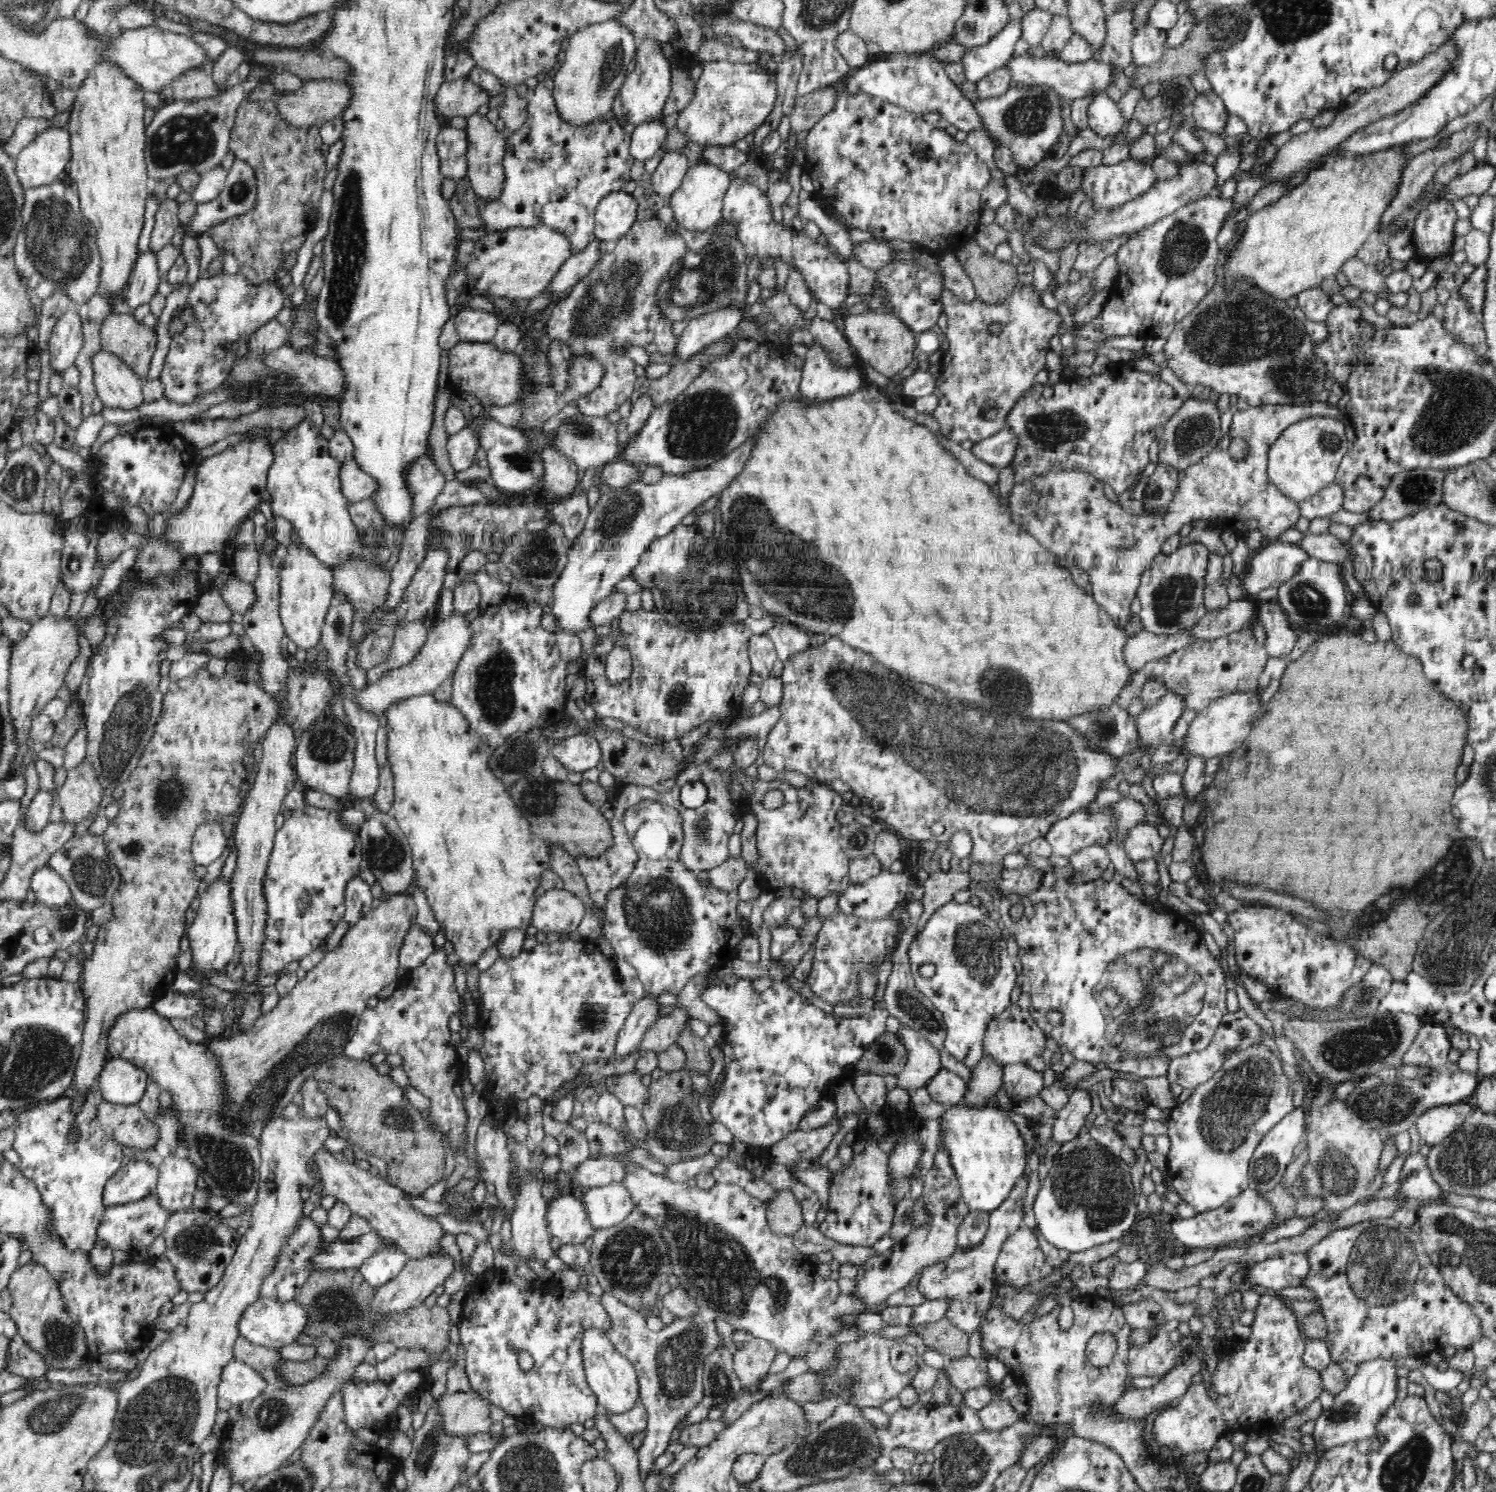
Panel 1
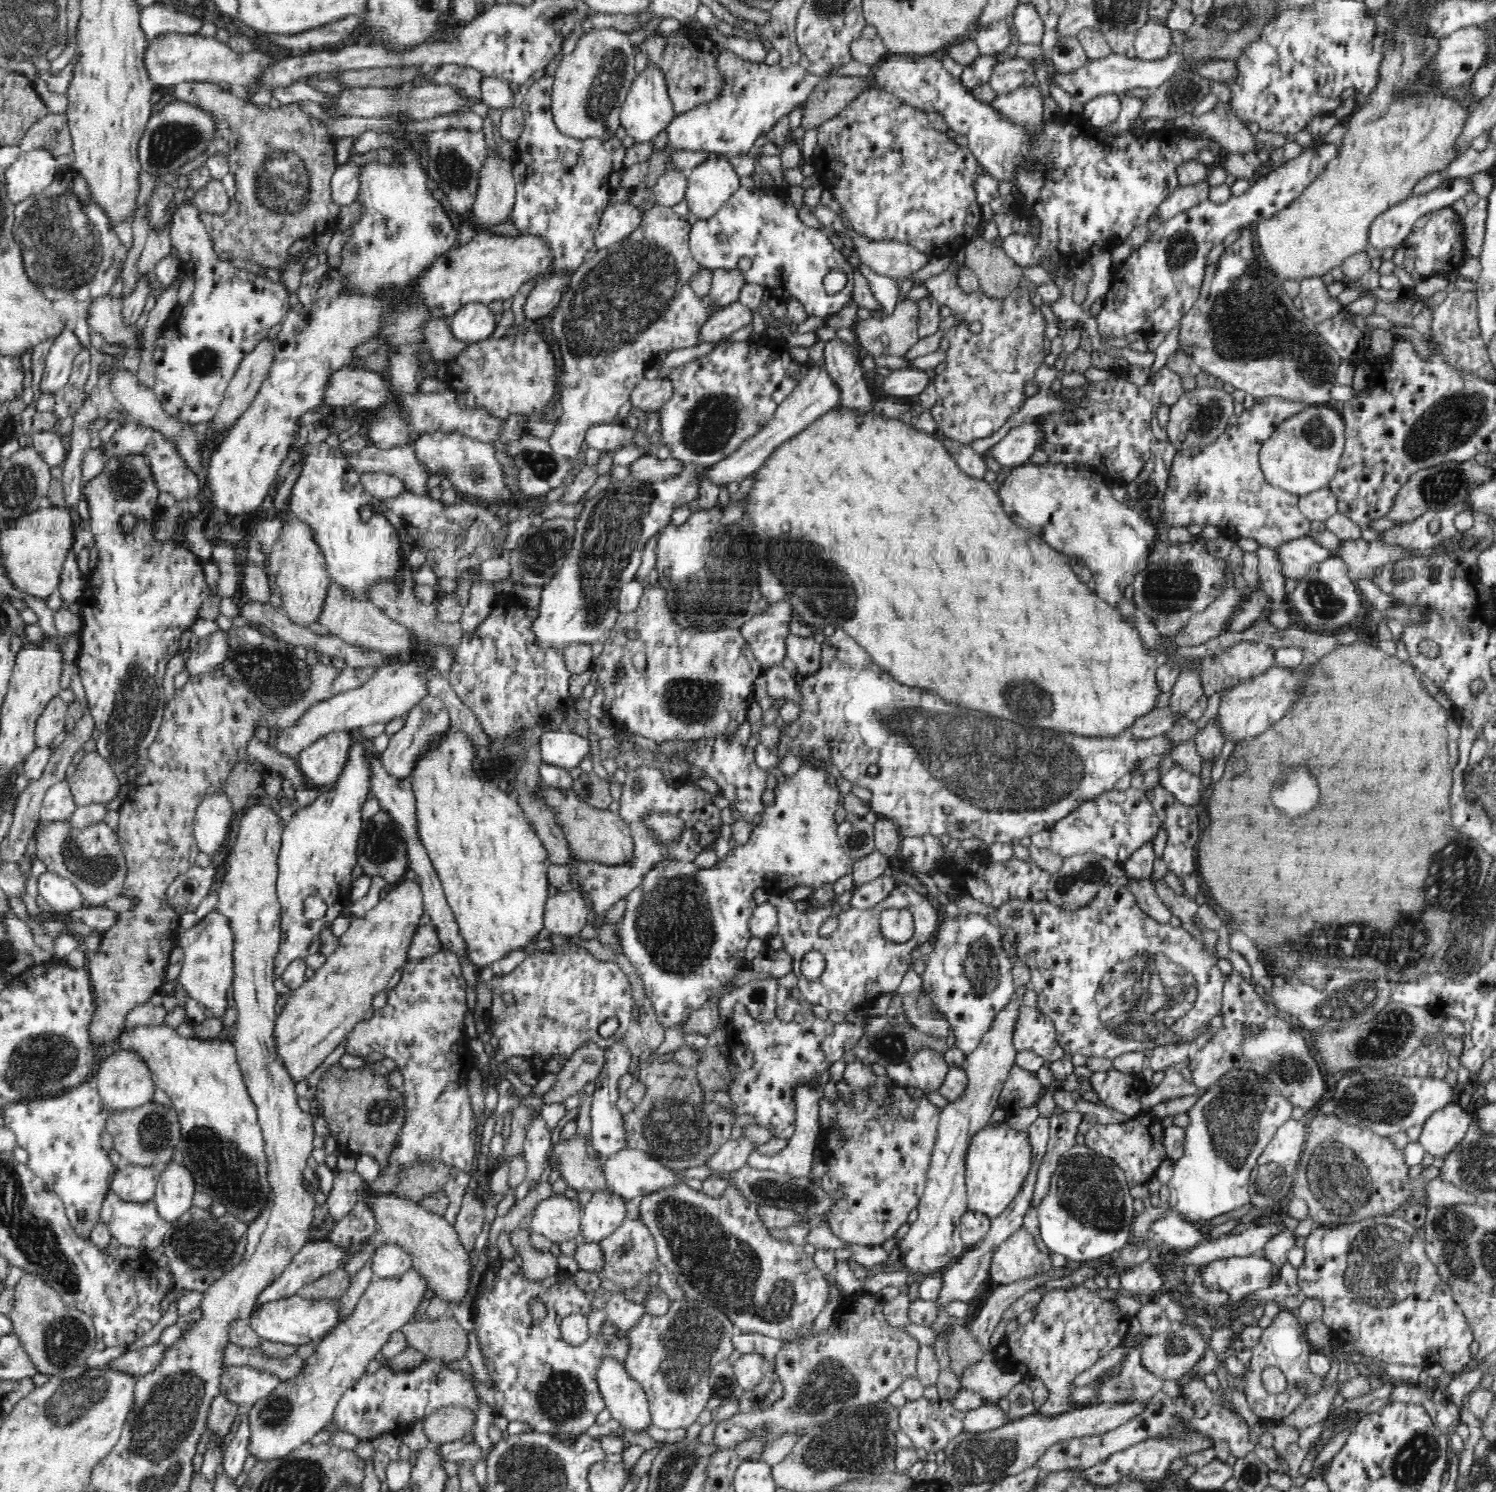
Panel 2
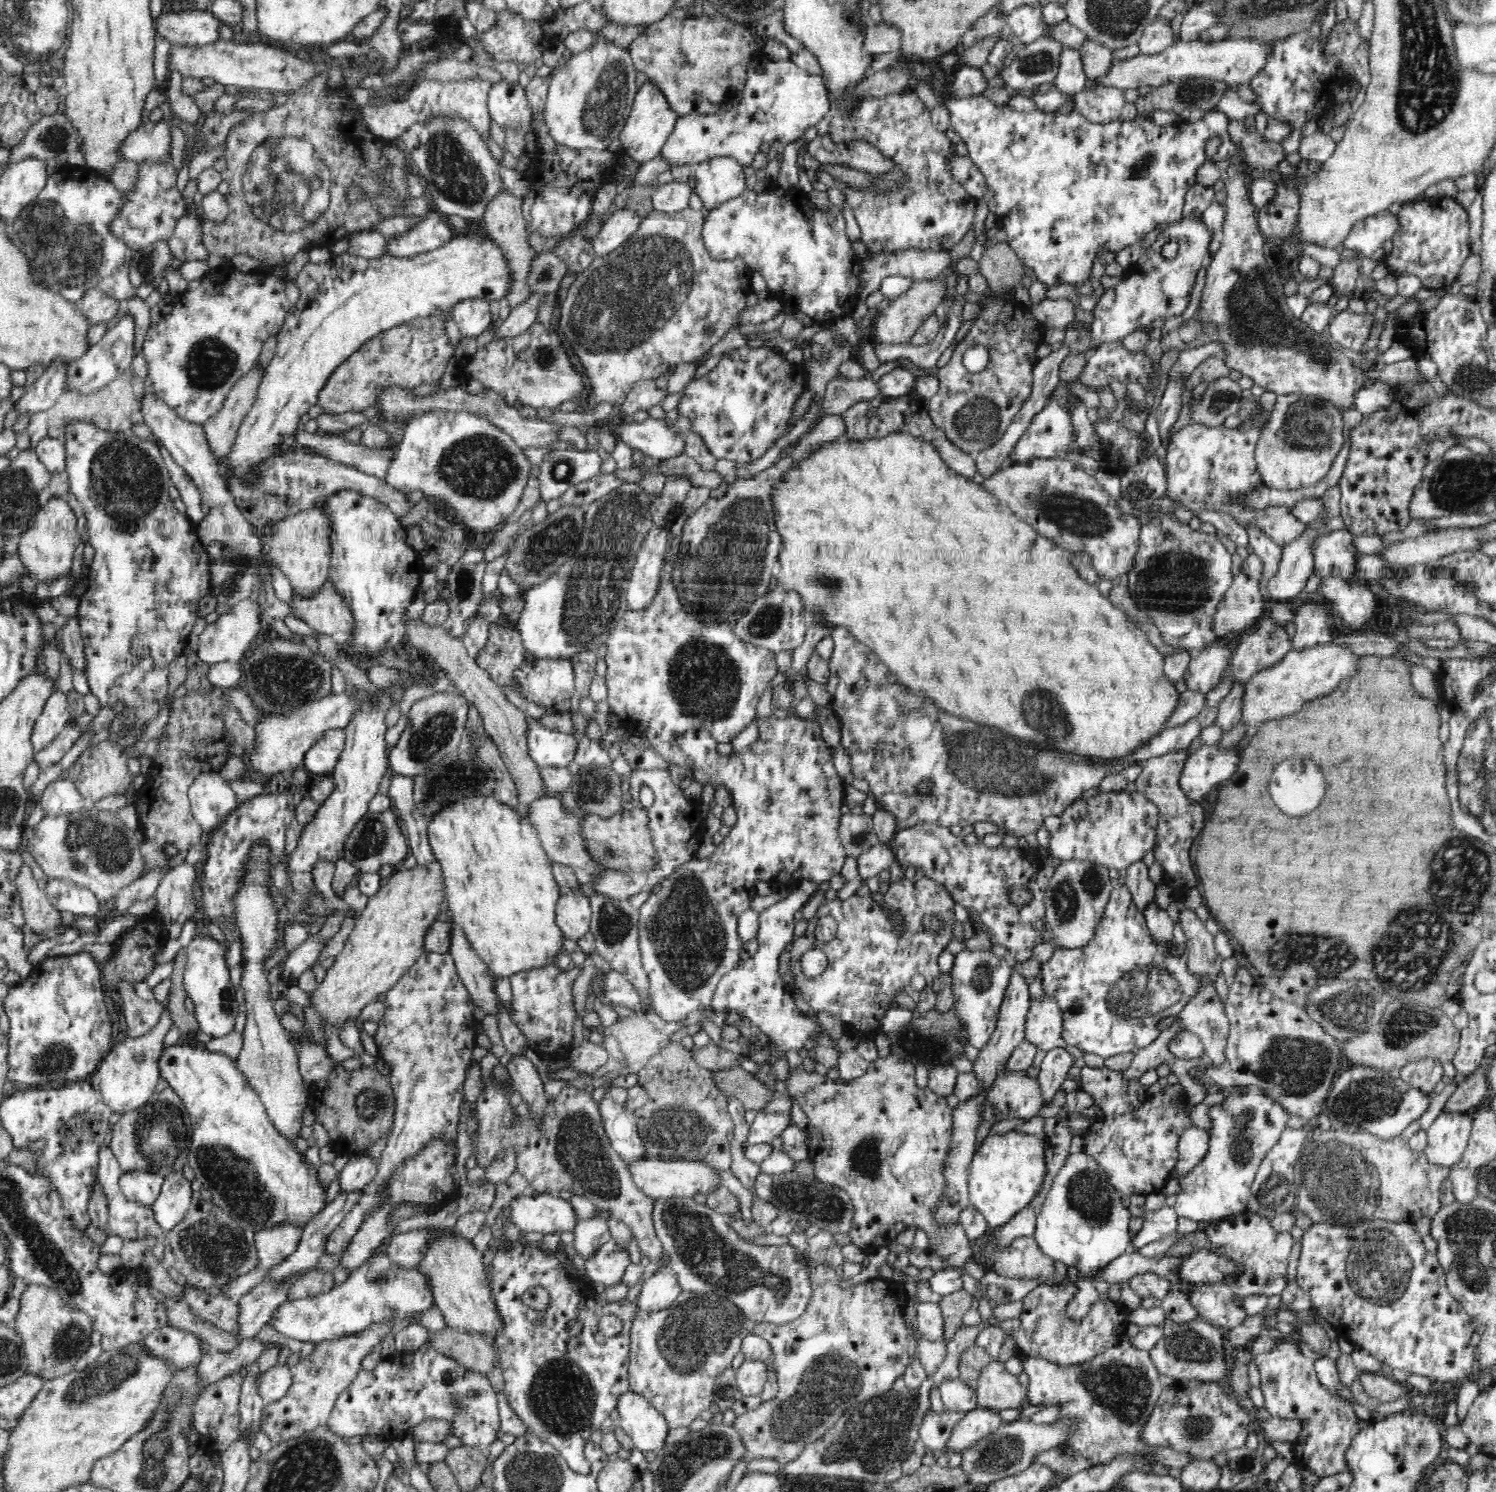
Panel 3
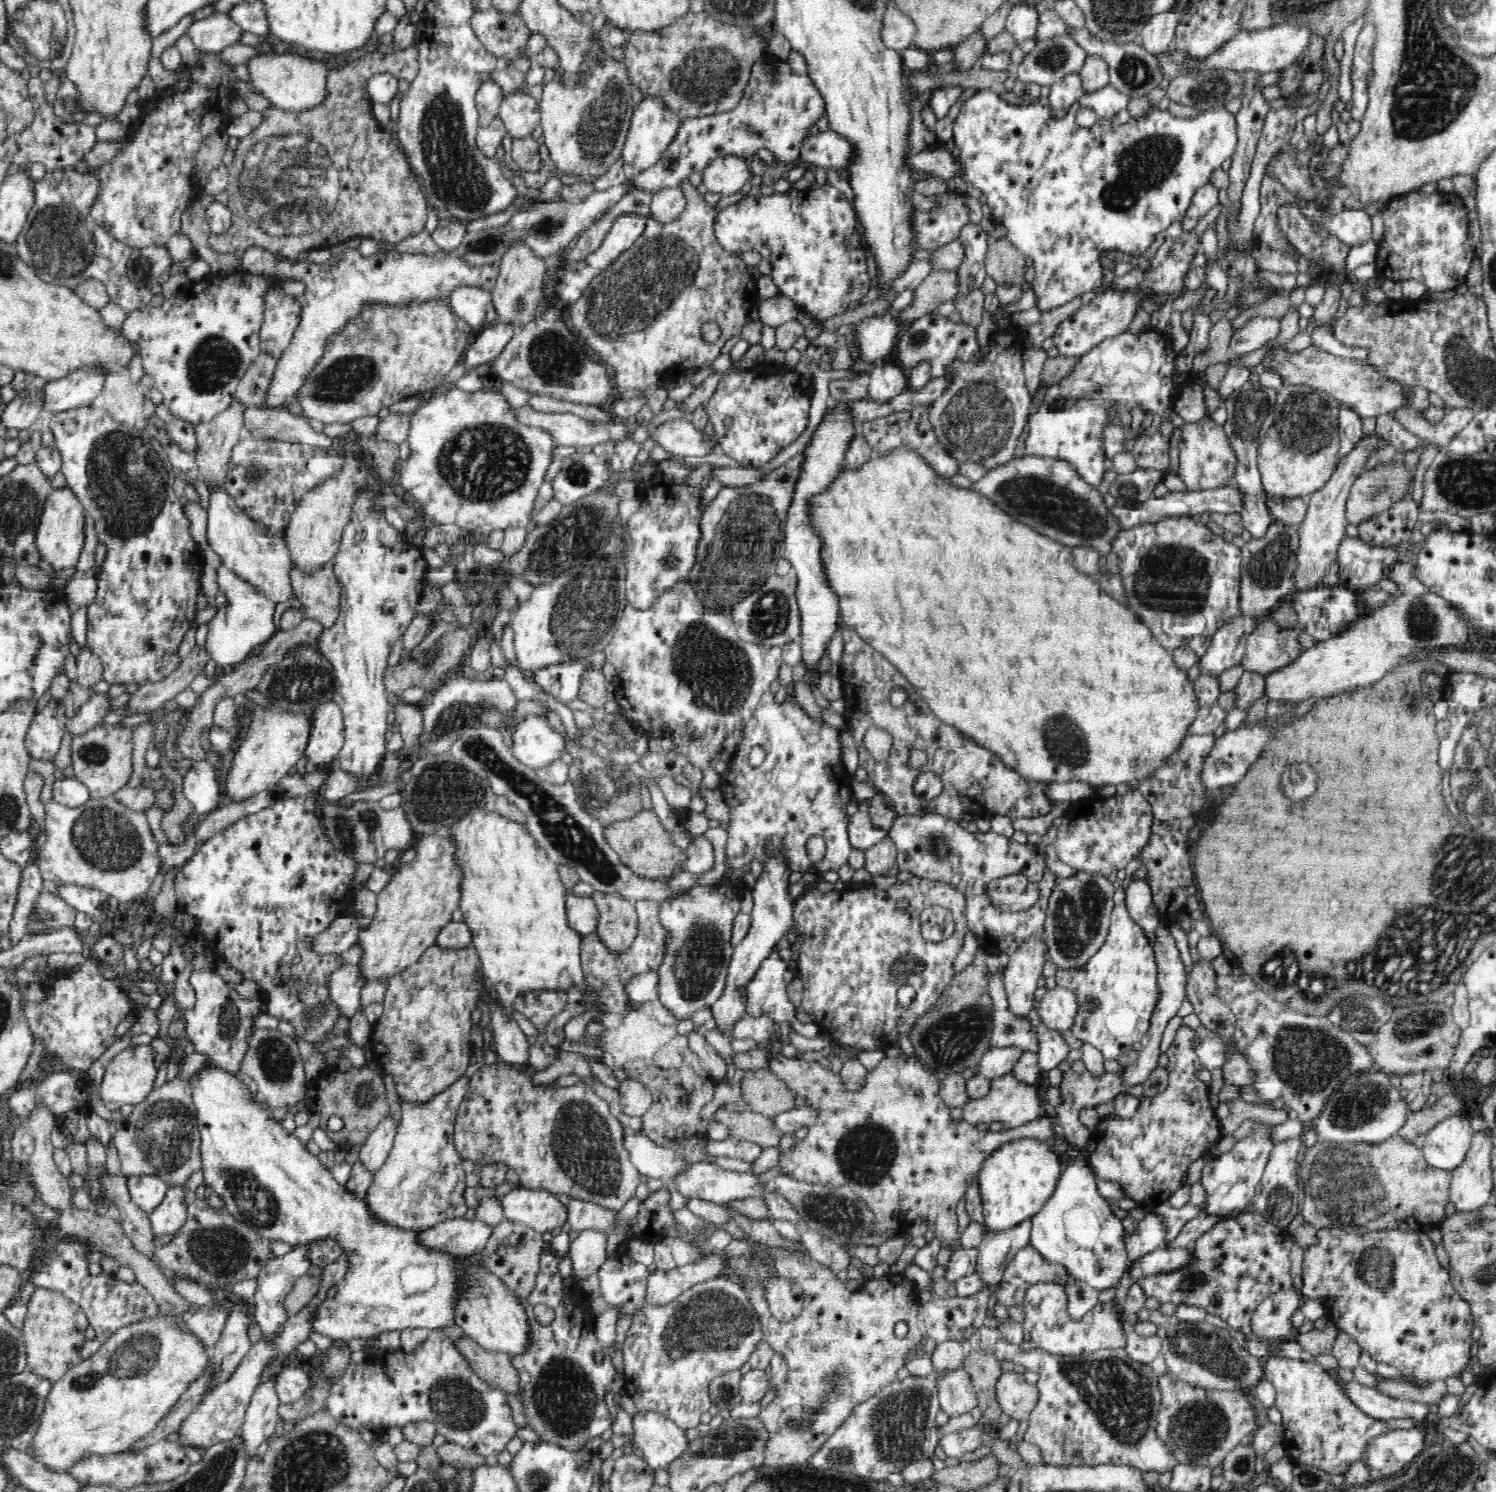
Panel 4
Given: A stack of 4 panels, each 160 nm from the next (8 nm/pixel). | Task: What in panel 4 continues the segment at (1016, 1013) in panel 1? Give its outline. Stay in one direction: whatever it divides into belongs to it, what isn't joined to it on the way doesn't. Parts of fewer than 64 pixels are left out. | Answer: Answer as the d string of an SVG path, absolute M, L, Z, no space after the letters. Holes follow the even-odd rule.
M1057 985L1035 1002L1035 1009L1040 1020L1044 1021L1048 1027L1061 1031L1070 1030L1076 1022L1080 1000L1081 998L1073 989L1069 990Z

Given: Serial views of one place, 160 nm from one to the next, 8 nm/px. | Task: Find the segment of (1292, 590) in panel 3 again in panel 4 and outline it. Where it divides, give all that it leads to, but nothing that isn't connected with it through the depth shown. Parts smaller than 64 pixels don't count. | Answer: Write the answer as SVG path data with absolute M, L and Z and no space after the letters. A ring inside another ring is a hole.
M1364 434L1355 447L1347 452L1338 462L1326 486L1308 499L1307 511L1300 526L1300 550L1298 550L1298 566L1296 566L1296 590L1310 589L1319 586L1322 578L1328 574L1328 566L1336 562L1338 548L1346 540L1348 526L1345 505L1352 483L1364 471L1368 460L1378 452L1381 437L1374 434Z

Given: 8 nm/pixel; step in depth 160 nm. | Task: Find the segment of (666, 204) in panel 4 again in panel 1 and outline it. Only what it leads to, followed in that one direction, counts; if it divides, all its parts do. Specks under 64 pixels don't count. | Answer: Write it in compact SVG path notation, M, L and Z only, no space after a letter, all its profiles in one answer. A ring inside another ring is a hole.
M665 152L656 171L651 174L652 188L656 196L660 196L662 201L670 201L674 192L682 186L689 168L689 161L679 152Z

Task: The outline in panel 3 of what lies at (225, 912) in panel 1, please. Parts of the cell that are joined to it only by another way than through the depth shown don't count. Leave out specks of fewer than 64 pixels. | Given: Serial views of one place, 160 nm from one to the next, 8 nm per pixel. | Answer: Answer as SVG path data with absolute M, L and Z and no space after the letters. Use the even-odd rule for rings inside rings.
M200 932L194 936L186 948L184 989L187 997L190 997L194 1003L194 1016L196 1016L199 1030L212 1039L230 1034L236 1026L238 1016L240 1016L240 1008L238 1008L240 992L235 990L232 985L224 957L226 950L228 950L227 943L222 944L216 941L210 933L202 936Z

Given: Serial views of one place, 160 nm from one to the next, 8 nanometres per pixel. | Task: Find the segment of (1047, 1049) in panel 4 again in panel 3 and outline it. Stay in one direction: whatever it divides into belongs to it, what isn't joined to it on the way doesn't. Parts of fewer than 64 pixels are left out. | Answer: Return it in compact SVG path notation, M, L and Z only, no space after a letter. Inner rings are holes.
M1055 1046L1046 1051L1037 1077L1042 1097L1044 1097L1044 1104L1053 1100L1054 1094L1067 1078L1068 1070L1073 1066L1074 1060L1074 1056L1069 1054L1064 1047Z

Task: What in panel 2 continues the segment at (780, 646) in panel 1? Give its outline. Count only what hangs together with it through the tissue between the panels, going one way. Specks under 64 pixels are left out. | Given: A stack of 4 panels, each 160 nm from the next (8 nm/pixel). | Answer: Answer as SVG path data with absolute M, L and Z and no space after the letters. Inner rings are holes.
M790 634L787 639L787 656L794 662L797 672L806 677L814 676L822 668L822 646L812 638Z

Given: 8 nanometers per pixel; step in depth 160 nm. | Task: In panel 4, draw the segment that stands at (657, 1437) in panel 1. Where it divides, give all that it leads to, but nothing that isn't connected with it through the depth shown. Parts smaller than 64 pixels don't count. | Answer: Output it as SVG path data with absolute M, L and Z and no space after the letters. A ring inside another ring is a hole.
M726 1276L695 1284L664 1306L647 1304L633 1318L622 1348L624 1392L632 1398L637 1411L663 1414L684 1430L696 1428L700 1416L710 1408L710 1382L742 1368L763 1341L763 1323L746 1289Z

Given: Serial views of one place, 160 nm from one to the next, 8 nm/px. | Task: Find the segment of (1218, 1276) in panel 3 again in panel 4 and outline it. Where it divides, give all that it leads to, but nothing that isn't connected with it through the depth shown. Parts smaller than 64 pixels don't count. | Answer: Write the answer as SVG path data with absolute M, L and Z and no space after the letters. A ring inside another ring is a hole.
M1164 1246L1144 1254L1139 1259L1129 1261L1128 1276L1138 1283L1138 1280L1146 1276L1167 1273L1189 1263L1194 1263L1194 1255L1189 1252L1188 1247Z

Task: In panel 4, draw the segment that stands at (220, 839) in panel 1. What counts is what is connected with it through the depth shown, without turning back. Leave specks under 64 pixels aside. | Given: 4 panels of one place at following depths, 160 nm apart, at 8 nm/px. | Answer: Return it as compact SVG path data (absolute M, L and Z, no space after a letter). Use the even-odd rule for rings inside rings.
M189 760L188 772L182 773L183 795L189 800L195 813L203 817L218 808L222 796L216 773L202 760Z

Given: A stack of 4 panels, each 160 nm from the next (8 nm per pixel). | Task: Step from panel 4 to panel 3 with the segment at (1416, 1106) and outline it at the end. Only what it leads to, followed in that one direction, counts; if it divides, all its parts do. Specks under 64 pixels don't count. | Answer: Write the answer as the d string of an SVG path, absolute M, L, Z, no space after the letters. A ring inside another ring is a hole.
M1431 1058L1416 1062L1408 1062L1400 1069L1400 1078L1414 1090L1419 1090L1425 1096L1431 1094L1440 1080L1444 1080L1442 1063Z

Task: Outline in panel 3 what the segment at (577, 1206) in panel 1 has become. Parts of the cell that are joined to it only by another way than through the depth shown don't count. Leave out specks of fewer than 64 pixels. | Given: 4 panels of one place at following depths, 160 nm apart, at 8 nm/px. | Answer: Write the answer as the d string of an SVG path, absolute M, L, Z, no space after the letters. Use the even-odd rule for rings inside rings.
M528 1191L516 1195L505 1211L520 1230L543 1235L572 1231L577 1223L572 1205L555 1193Z

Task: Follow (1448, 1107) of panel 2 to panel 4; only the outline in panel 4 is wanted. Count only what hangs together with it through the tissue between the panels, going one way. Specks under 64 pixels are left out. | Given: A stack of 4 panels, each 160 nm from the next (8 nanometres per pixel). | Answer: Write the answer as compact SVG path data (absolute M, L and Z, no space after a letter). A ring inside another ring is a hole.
M1462 1114L1442 1120L1425 1134L1426 1162L1436 1169L1453 1171L1464 1162L1474 1134L1471 1121Z

